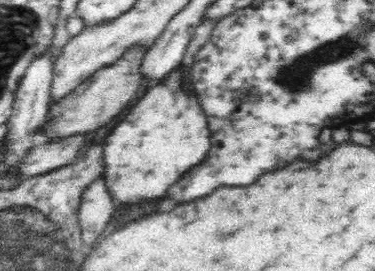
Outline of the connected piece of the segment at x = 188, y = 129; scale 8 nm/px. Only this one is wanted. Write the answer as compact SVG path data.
M181 66L171 69L157 86L142 93L124 120L103 139L103 177L117 205L131 206L165 196L167 187L208 155L212 144L208 116L197 90L187 88L183 82L185 70Z

